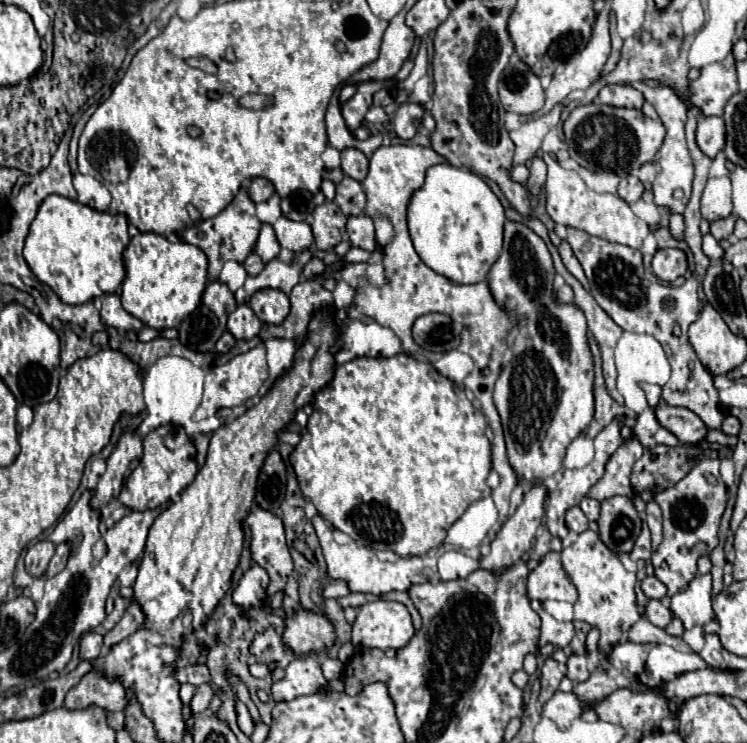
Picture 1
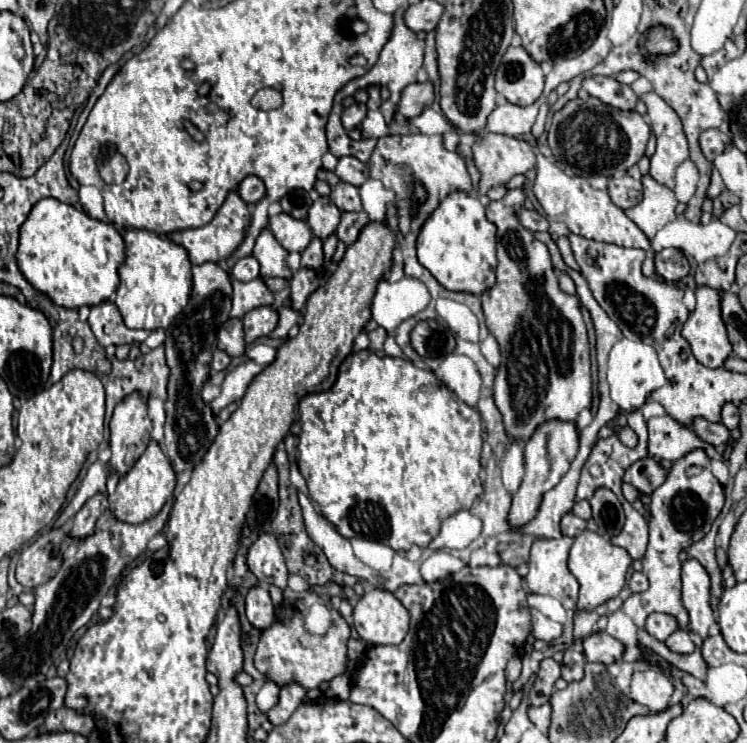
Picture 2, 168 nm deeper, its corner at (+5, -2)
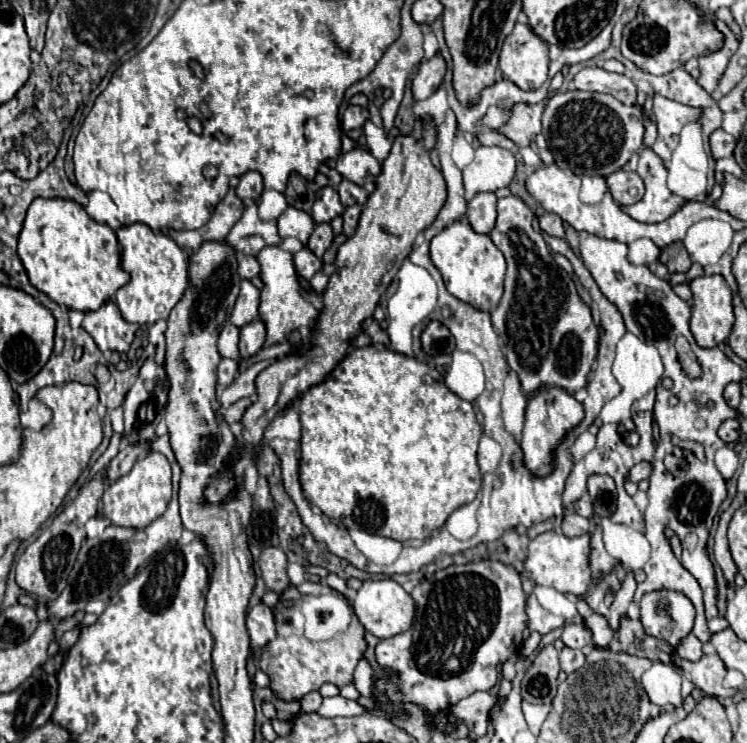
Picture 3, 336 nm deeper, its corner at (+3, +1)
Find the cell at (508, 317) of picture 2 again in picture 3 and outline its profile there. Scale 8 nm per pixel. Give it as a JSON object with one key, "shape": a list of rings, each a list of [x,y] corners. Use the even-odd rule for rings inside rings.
{"shape":[[[511,194],[497,200],[497,220],[491,230],[491,240],[507,260],[507,274],[505,292],[491,310],[491,322],[503,342],[509,370],[517,374],[529,398],[541,388],[563,388],[575,394],[587,384],[587,374],[597,356],[599,332],[571,276],[555,264],[549,246],[533,230],[531,222],[533,210],[521,198]]]}

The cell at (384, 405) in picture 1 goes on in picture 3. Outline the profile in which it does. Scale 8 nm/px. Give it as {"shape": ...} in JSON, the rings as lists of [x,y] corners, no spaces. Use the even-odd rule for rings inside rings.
{"shape":[[[365,346],[365,348],[351,348],[347,356],[335,366],[335,370],[329,374],[329,378],[313,388],[309,388],[299,402],[301,410],[301,486],[305,492],[305,498],[317,506],[325,516],[331,520],[343,522],[345,528],[357,528],[367,532],[377,532],[379,536],[407,542],[407,540],[425,540],[433,534],[433,530],[439,530],[447,516],[457,510],[459,506],[465,506],[475,500],[479,488],[481,488],[481,470],[477,464],[477,442],[483,434],[481,426],[475,420],[475,410],[469,402],[461,400],[457,394],[453,394],[445,382],[441,380],[441,374],[435,368],[429,368],[425,362],[417,362],[415,358],[409,358],[405,354],[393,352],[385,346]]]}

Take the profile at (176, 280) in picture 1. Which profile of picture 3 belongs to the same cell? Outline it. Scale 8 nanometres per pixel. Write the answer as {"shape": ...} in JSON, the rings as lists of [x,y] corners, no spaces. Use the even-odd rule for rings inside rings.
{"shape":[[[139,222],[123,226],[115,234],[121,246],[121,264],[131,276],[131,280],[115,296],[123,318],[133,324],[155,324],[157,320],[167,320],[173,306],[189,288],[189,256],[169,236],[155,236],[149,226]]]}

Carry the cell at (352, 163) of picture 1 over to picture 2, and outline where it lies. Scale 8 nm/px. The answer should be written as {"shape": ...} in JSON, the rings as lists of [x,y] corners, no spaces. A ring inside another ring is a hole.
{"shape":[[[341,157],[335,173],[339,175],[341,181],[351,183],[351,185],[355,185],[355,187],[363,185],[363,183],[369,179],[367,163],[359,161],[359,159],[355,159],[355,157]]]}

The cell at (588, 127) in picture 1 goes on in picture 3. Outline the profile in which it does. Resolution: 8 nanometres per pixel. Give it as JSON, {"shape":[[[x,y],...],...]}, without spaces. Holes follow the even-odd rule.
{"shape":[[[555,92],[543,112],[543,136],[555,156],[555,164],[577,176],[609,176],[621,170],[643,146],[643,110],[625,106],[617,98],[599,92]]]}

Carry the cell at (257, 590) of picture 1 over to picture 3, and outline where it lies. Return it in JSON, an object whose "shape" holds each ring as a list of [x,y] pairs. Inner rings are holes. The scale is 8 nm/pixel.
{"shape":[[[259,602],[253,606],[247,614],[247,630],[251,634],[251,646],[255,648],[255,654],[275,638],[275,620],[273,620],[273,610],[265,604]]]}

